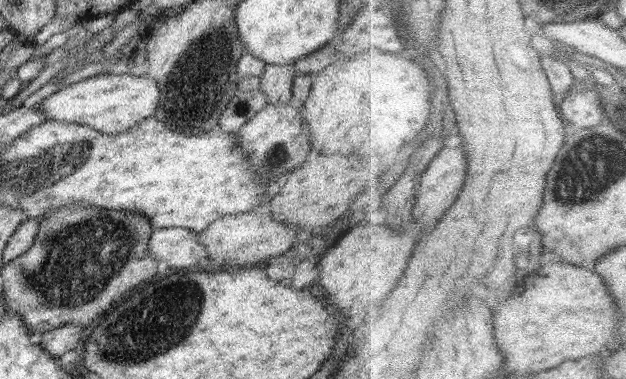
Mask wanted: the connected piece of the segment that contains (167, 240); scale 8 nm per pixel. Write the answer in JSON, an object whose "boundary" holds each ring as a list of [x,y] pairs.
{"boundary":[[[171,227],[155,229],[149,235],[147,252],[157,261],[169,261],[171,267],[185,269],[197,265],[209,250],[199,242],[199,233]]]}

